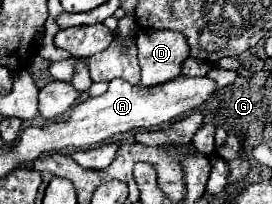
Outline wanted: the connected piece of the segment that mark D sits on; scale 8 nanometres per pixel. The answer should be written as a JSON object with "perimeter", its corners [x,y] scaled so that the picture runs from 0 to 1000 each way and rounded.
{"perimeter":[[[551,152],[507,172],[507,299],[529,426],[618,407],[662,368],[662,319],[691,279],[684,181],[654,152]]]}

